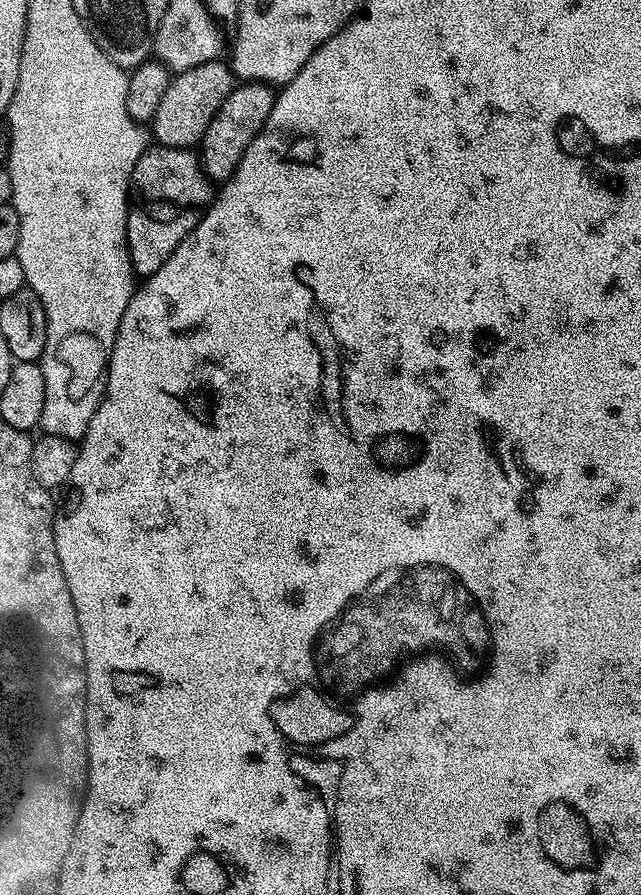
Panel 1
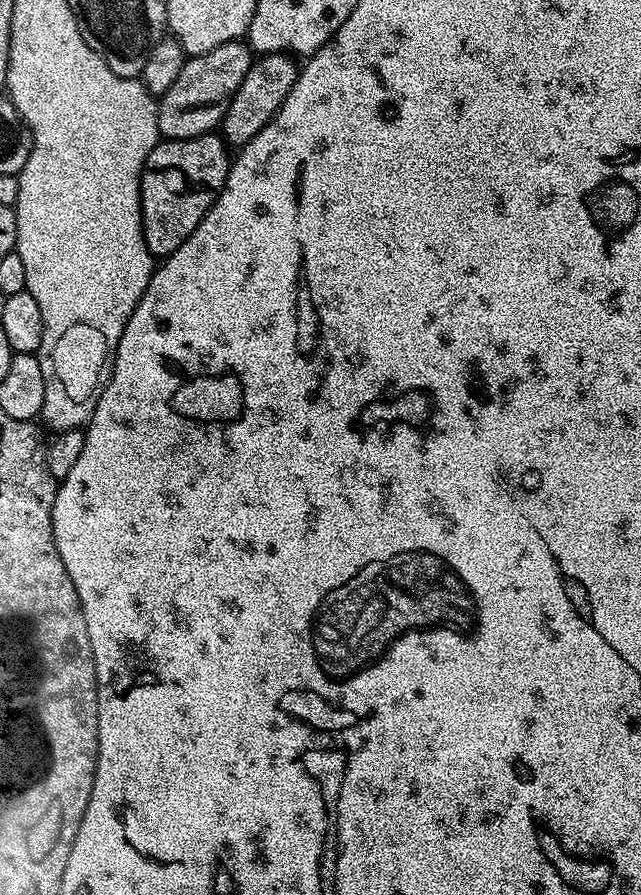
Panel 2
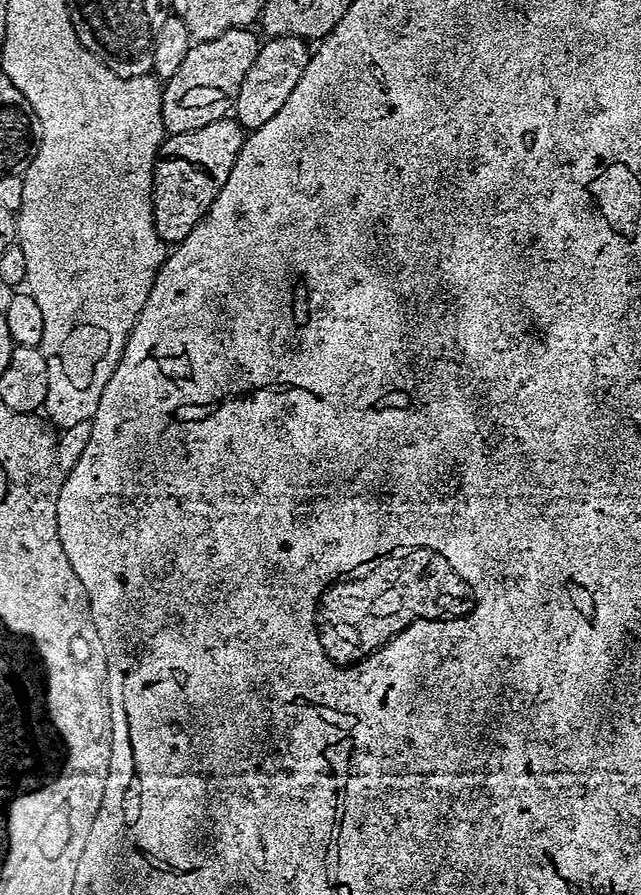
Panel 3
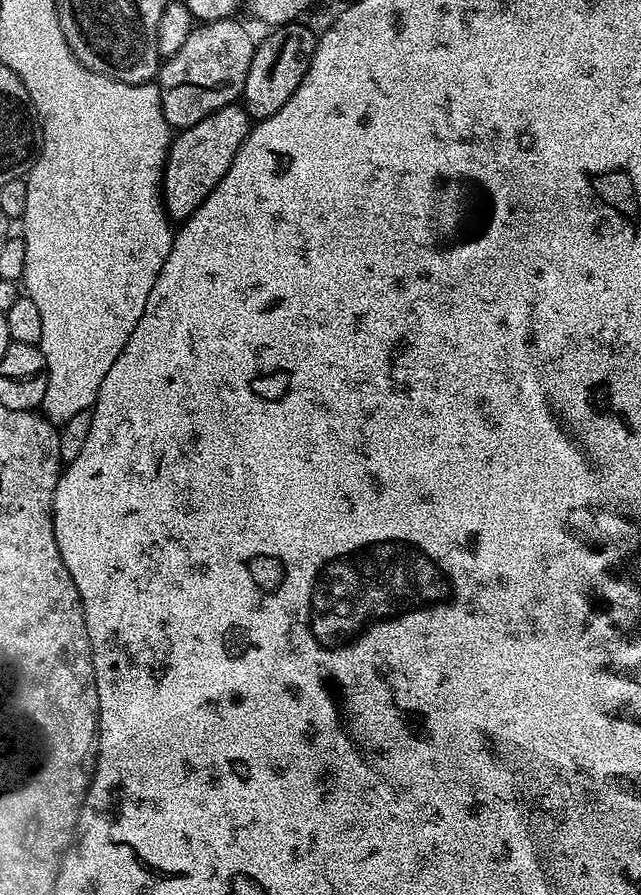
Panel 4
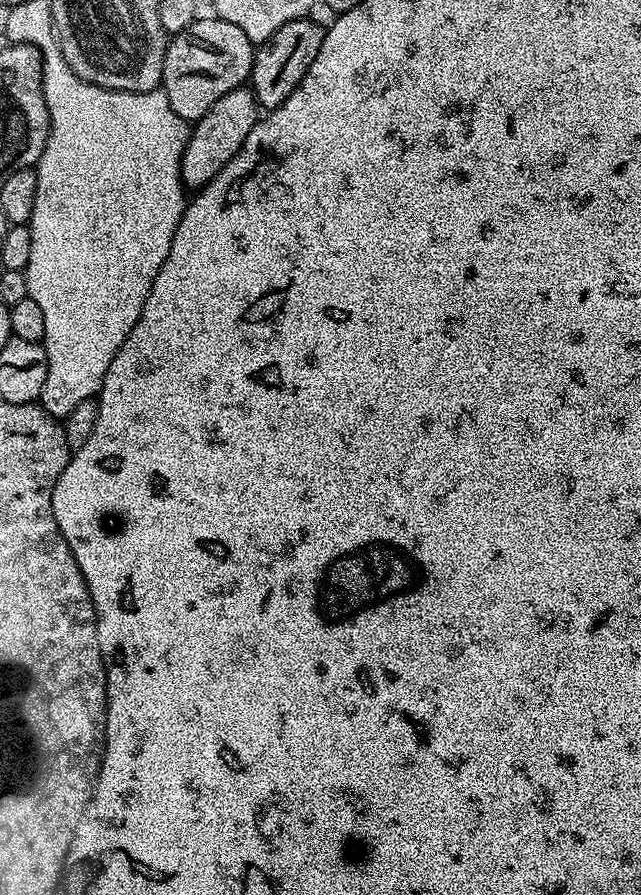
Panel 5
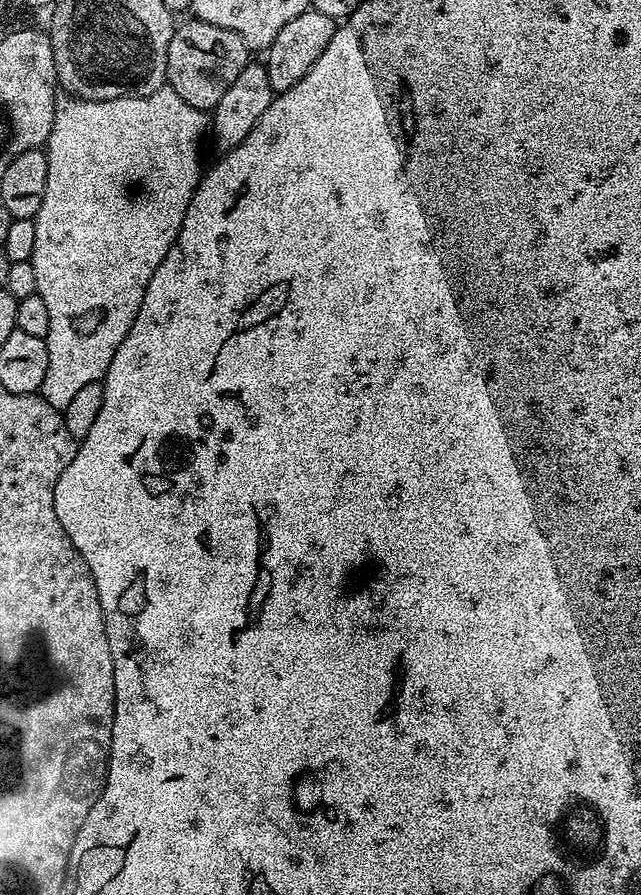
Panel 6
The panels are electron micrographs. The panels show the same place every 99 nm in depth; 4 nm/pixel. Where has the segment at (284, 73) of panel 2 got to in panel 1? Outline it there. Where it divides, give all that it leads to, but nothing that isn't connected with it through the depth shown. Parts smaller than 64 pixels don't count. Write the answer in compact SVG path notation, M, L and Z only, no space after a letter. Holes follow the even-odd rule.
M244 82L233 87L231 94L218 106L218 114L206 126L206 134L198 145L200 163L204 172L213 182L223 182L235 174L238 162L242 162L242 154L246 154L246 146L266 126L266 118L270 118L270 110L276 101L276 92L269 85L259 82Z

